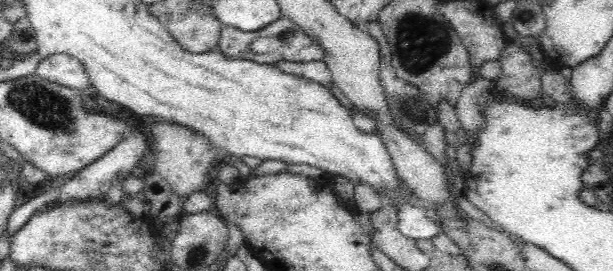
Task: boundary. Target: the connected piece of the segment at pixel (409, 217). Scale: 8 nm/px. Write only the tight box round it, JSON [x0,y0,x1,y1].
[397,202,441,239]

